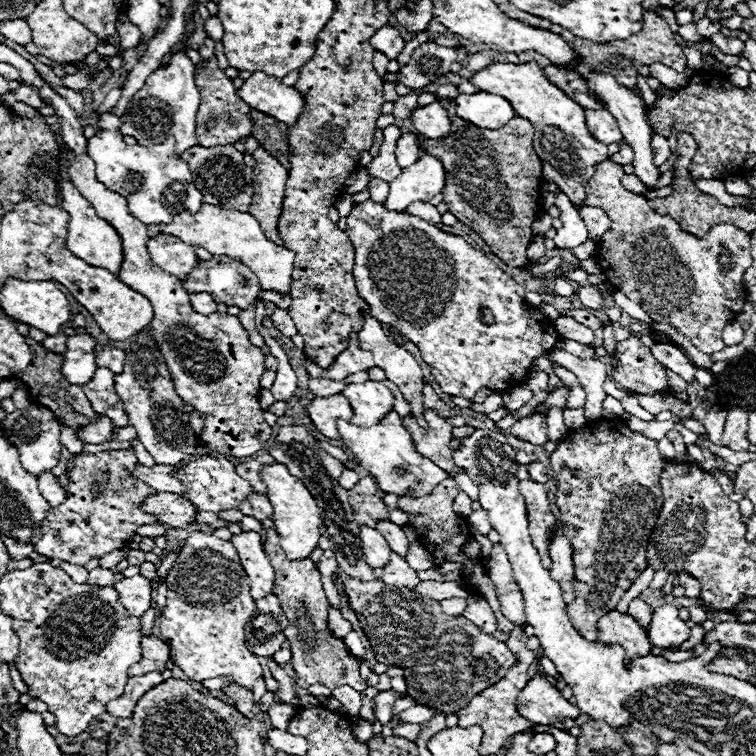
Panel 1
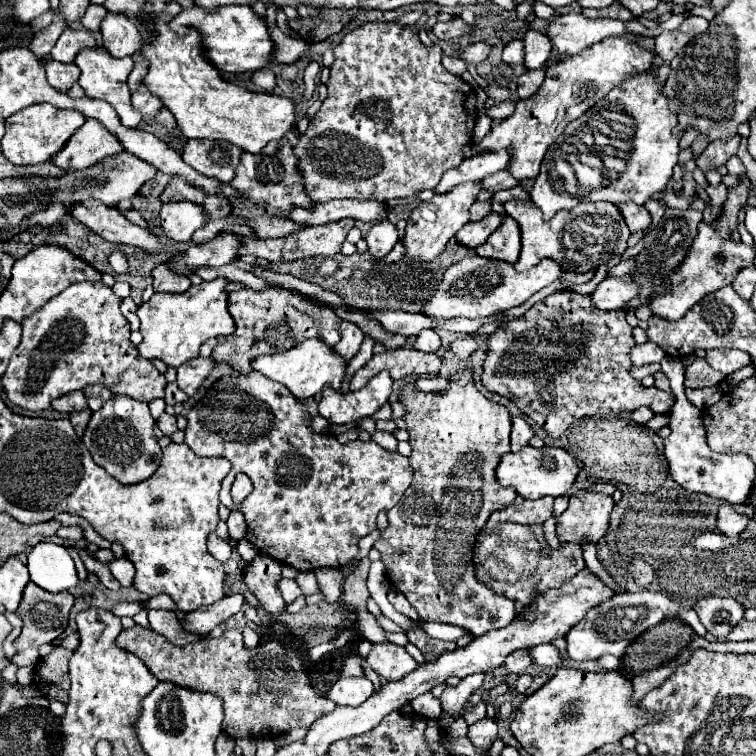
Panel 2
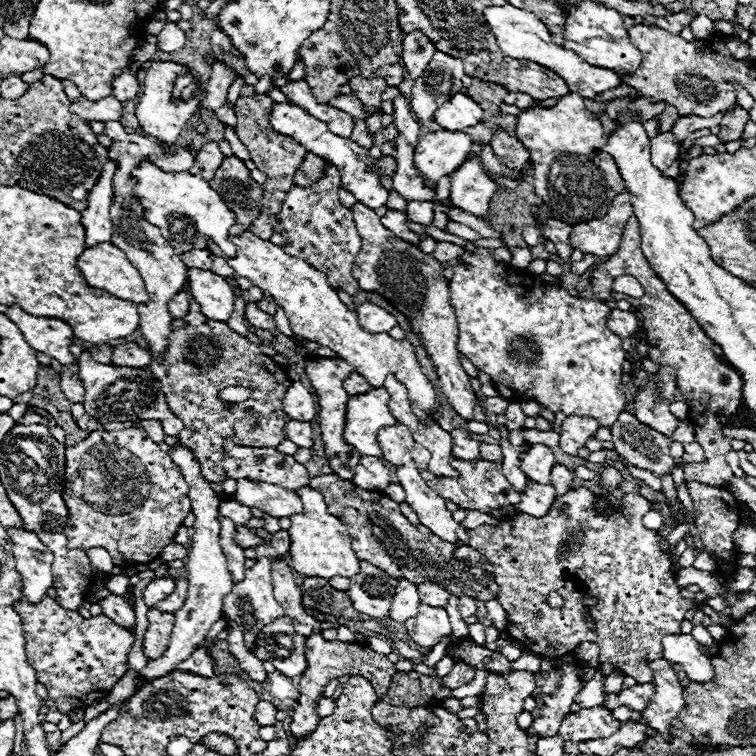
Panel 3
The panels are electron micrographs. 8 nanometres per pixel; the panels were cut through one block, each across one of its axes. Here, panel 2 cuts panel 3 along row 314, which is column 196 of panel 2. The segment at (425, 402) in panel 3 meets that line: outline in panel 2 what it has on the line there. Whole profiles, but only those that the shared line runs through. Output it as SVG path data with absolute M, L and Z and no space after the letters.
M216 278L212 282L202 282L200 286L190 286L184 294L154 294L148 302L138 308L140 332L144 340L138 346L138 352L146 360L162 360L166 366L178 368L180 364L196 358L200 346L218 336L228 336L234 332L234 320L228 312L226 290L228 280Z

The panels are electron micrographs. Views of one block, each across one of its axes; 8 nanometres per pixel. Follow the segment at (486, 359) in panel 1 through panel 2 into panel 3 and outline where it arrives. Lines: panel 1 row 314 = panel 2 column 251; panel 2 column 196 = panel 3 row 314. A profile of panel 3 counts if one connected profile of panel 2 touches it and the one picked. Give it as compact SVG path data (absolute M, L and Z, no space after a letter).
M356 202L352 206L352 216L362 238L362 248L352 264L352 276L358 280L362 290L380 294L410 320L412 332L420 338L420 344L426 348L426 356L434 364L440 392L448 398L456 414L460 414L464 420L472 420L476 394L470 386L470 376L458 358L458 320L450 304L450 290L442 264L434 260L432 254L424 254L418 246L394 236L388 228L384 228L372 208Z

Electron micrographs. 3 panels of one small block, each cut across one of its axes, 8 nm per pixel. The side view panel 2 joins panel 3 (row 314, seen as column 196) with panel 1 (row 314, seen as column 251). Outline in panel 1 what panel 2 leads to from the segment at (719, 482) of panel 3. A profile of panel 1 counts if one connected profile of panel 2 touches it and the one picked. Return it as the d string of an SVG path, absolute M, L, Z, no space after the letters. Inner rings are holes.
M604 160L586 188L586 206L600 206L612 220L612 228L602 236L596 256L602 272L616 290L640 304L650 318L674 324L698 350L706 354L724 350L722 328L736 318L746 302L742 276L752 264L750 234L736 226L720 224L708 236L696 238L684 232L674 218L658 216L644 196L628 192L620 184L622 176L620 164ZM724 252L732 256L732 268L726 274L718 262Z

